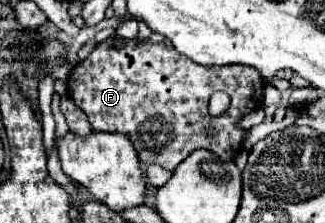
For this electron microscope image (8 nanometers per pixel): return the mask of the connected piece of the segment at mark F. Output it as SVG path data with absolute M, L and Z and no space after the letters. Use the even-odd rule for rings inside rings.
M120 36L100 42L68 78L70 98L86 112L96 132L120 132L128 136L140 162L160 164L170 172L196 148L208 148L222 160L234 160L248 136L248 130L240 128L240 120L260 106L260 88L262 76L256 68L200 68L176 52L170 40L154 44L136 38L124 40ZM216 90L224 90L232 98L232 104L224 114L212 118L208 114L208 100ZM206 128L214 130L214 138L208 140Z

